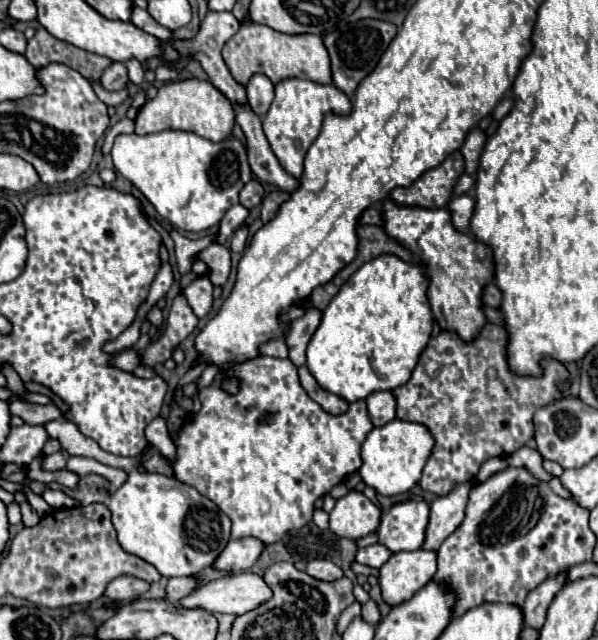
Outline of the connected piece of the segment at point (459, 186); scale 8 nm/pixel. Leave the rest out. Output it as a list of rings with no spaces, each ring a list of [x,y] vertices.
[[[463,174],[460,179],[458,179],[455,188],[454,188],[454,194],[455,195],[462,195],[465,193],[468,193],[469,190],[474,186],[475,181],[474,179],[467,175]]]

